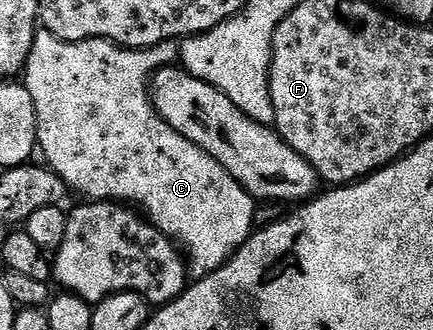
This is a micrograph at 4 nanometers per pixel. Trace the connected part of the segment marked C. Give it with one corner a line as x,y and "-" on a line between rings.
41,28
38,29
31,44
31,56
23,71
23,85
27,88
27,92
31,92
31,100
35,104
37,144
43,146
48,169
54,170
65,181
66,187
72,193
74,190
75,193
82,194
80,196
82,199
94,202
115,202
143,212
149,225
167,235
174,244
178,243
182,251
187,252
190,248
189,240
195,236
195,222
201,222
201,271
199,272
202,277
205,277
225,265
232,258
234,251
238,250
253,233
257,202
209,153
203,152
190,141
178,139
174,129
167,125
154,109
149,93
149,81
153,74
163,67
174,65
178,61
176,58
179,54
179,47
177,42
163,41
157,45
148,46
145,50
127,50
117,45
116,42
109,42
106,38
88,38
82,42
60,42
54,34

